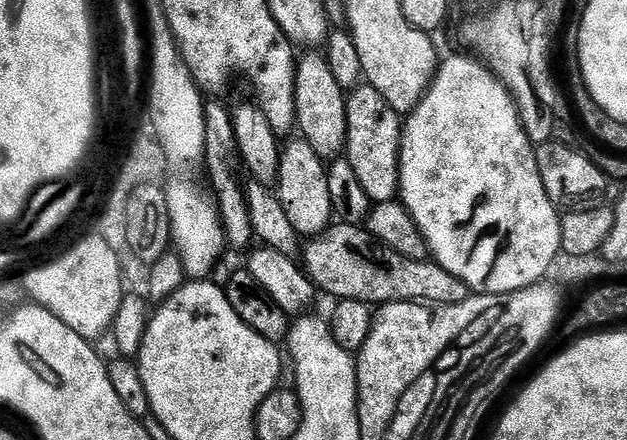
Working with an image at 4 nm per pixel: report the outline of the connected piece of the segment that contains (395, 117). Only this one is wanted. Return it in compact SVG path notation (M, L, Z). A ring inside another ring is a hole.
M359 84L349 91L346 108L347 140L344 158L350 162L352 171L356 172L356 177L360 180L360 185L369 196L371 203L395 201L400 194L398 185L400 184L400 152L404 129L403 115L397 114L392 104L388 104L388 100L384 100L384 96L380 96L380 92L376 92L376 88L372 88L369 84Z

